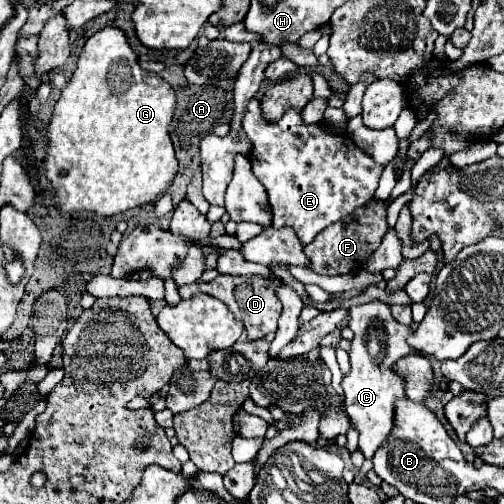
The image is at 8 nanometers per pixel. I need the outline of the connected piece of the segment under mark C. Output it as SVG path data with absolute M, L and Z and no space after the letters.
M374 301L368 305L358 305L350 309L350 325L354 331L352 349L350 349L350 375L344 377L344 411L358 431L358 451L366 459L372 459L378 445L388 437L390 429L394 427L394 401L404 397L404 381L392 373L394 361L412 353L410 345L406 343L408 335L412 333L410 327L400 325L392 315L390 307L382 301Z

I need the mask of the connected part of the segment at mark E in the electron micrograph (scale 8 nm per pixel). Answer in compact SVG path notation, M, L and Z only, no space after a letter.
M250 99L242 127L254 143L250 153L252 173L266 187L274 213L272 227L292 227L302 245L312 243L322 229L362 207L378 189L382 165L362 153L346 135L330 135L322 125L302 125L296 109L284 113L278 123L268 123L262 121L260 101Z

